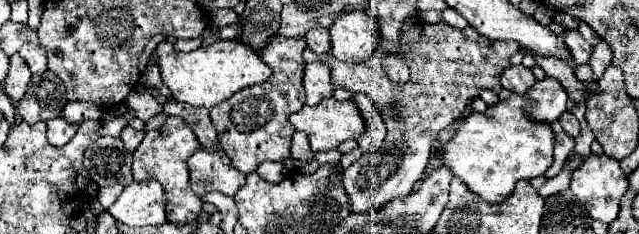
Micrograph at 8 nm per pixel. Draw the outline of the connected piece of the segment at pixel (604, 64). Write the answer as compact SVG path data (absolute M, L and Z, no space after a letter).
M604 42L600 44L600 46L596 46L594 50L592 50L592 54L590 54L590 66L592 66L592 78L594 78L594 82L604 74L604 70L610 66L610 58L612 58L612 54L610 54L610 48L608 46L604 46Z

